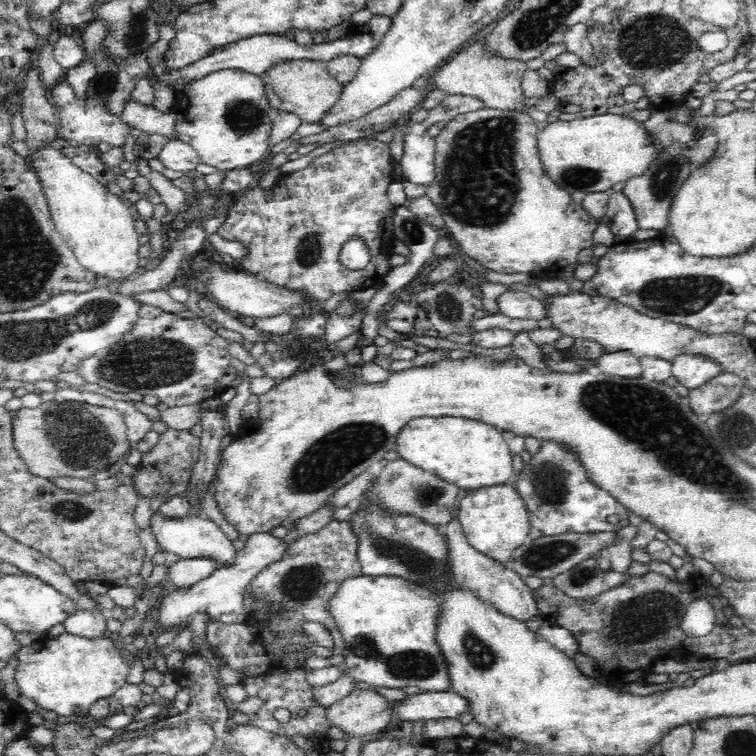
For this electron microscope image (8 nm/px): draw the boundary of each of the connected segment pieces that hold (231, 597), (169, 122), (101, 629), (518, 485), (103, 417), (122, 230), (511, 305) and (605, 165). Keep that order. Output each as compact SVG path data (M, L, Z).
M261 533L250 536L250 540L238 552L236 568L222 568L210 573L204 580L197 582L186 590L169 590L160 604L160 623L164 623L166 630L174 624L187 621L193 612L206 611L214 620L224 624L239 624L248 626L249 616L243 610L241 590L242 587L269 564L278 562L288 554L290 544L284 538L274 534Z
M130 95L130 98L126 98L124 102L121 118L141 132L166 134L174 138L173 130L171 130L176 120L174 110L162 112L150 104L142 104L134 100Z
M77 610L61 623L64 625L66 634L77 636L78 638L96 640L108 634L105 616L99 612L92 614L91 612L80 612Z
M542 437L540 448L531 454L530 460L524 463L520 472L514 474L511 487L522 499L526 507L527 519L532 528L542 532L543 536L557 536L565 533L618 533L624 526L630 524L631 510L626 505L620 504L610 491L603 489L588 477L584 467L582 453L576 451L570 443L560 443L552 437Z
M74 401L43 402L38 408L21 408L12 414L12 442L15 454L22 459L27 471L38 478L74 476L89 479L96 472L107 470L121 456L124 456L131 443L126 438L126 425L117 410L94 407L87 403Z
M50 144L42 154L32 154L32 160L37 176L42 181L57 231L74 252L84 271L94 274L96 279L104 278L116 284L123 284L136 277L141 259L138 253L141 234L135 229L137 215L133 207L110 193L87 172L70 164Z
M502 292L496 300L498 313L507 318L522 320L541 320L546 318L543 306L530 294L524 292Z
M612 113L548 121L535 132L535 150L543 174L570 194L576 190L586 194L608 191L616 182L636 176L647 167L656 147L649 142L639 122Z

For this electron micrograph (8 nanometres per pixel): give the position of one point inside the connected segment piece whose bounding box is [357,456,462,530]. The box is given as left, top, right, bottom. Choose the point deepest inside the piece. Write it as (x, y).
(401, 489)

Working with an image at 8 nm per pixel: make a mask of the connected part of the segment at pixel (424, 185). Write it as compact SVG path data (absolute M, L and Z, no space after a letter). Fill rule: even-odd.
M407 120L403 155L399 161L404 183L418 186L424 192L436 180L435 138L428 136L420 122Z

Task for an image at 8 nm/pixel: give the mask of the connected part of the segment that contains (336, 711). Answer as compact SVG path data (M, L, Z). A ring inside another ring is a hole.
M352 690L348 696L325 708L325 719L348 738L366 741L384 734L392 717L387 702L376 692Z

